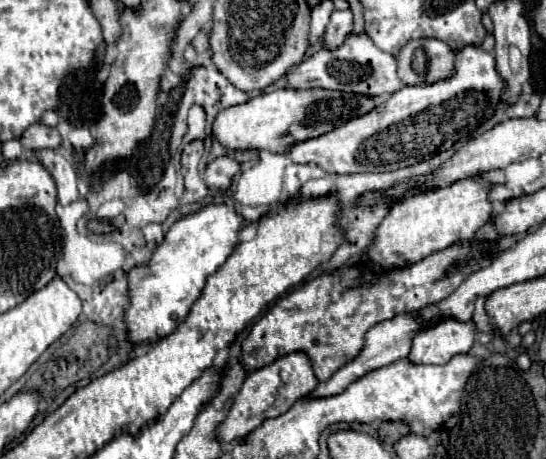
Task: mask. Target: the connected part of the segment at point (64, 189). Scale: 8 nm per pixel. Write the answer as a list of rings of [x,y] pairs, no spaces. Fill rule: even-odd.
[[[53,149],[39,151],[37,157],[41,159],[41,163],[45,163],[45,167],[49,167],[49,171],[51,171],[55,183],[57,183],[59,203],[61,205],[69,205],[73,201],[79,201],[75,163],[69,161],[65,155],[53,151]]]

